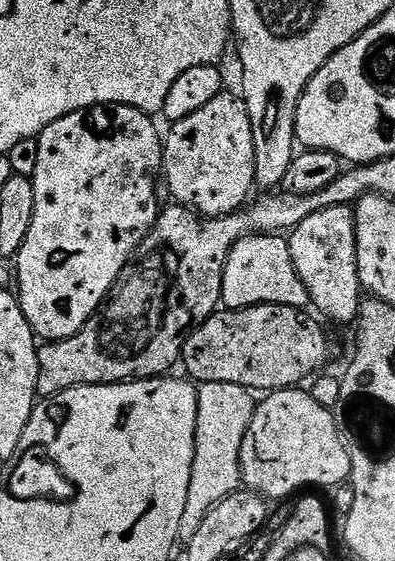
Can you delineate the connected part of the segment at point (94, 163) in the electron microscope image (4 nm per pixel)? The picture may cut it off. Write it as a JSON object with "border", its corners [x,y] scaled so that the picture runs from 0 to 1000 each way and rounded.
{"border":[[[246,185],[238,193],[215,193],[132,217],[132,225],[114,228],[91,244],[96,273],[91,275],[91,303],[81,316],[91,339],[91,381],[81,381],[81,403],[71,408],[71,424],[61,424],[61,439],[51,439],[41,458],[41,469],[46,469],[41,526],[61,567],[71,567],[71,581],[86,590],[89,601],[99,608],[124,610],[182,602],[182,595],[192,595],[208,586],[213,574],[223,574],[223,567],[233,567],[233,560],[266,538],[278,519],[289,515],[289,504],[299,501],[314,474],[337,456],[339,444],[354,439],[354,431],[380,414],[382,403],[400,394],[405,373],[395,364],[390,330],[405,321],[415,250],[405,235],[400,242],[400,228],[380,214],[387,214],[382,201],[359,200],[322,185]]]}

